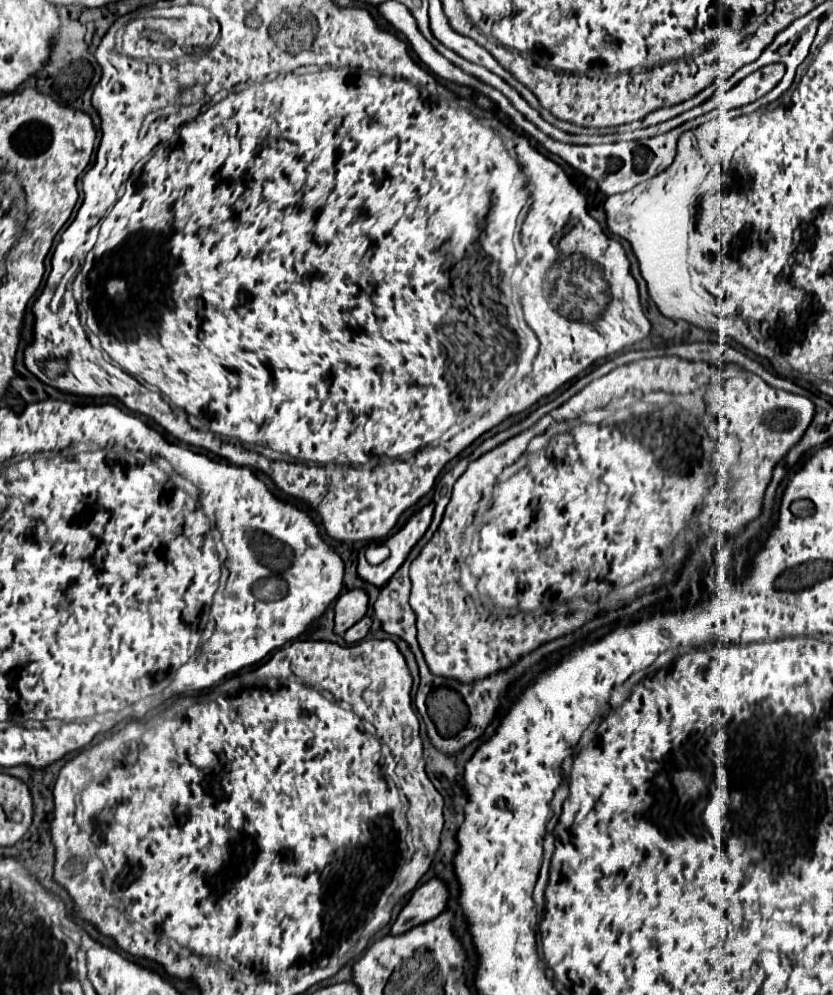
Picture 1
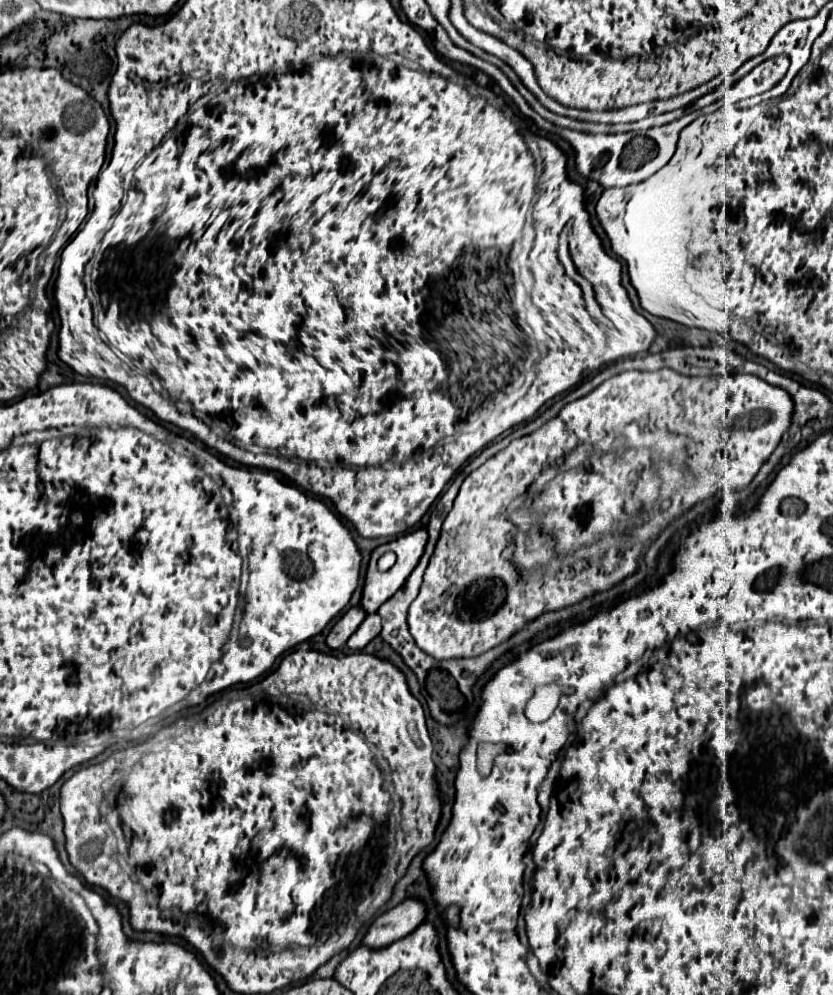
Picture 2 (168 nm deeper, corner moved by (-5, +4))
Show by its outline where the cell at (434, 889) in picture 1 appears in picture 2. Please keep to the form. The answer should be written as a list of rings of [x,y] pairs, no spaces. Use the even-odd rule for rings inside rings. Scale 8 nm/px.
[[[407,898],[401,904],[377,916],[373,924],[367,928],[367,934],[363,936],[361,944],[373,950],[385,948],[395,940],[409,936],[423,922],[423,918],[425,918],[425,904],[415,898]]]

